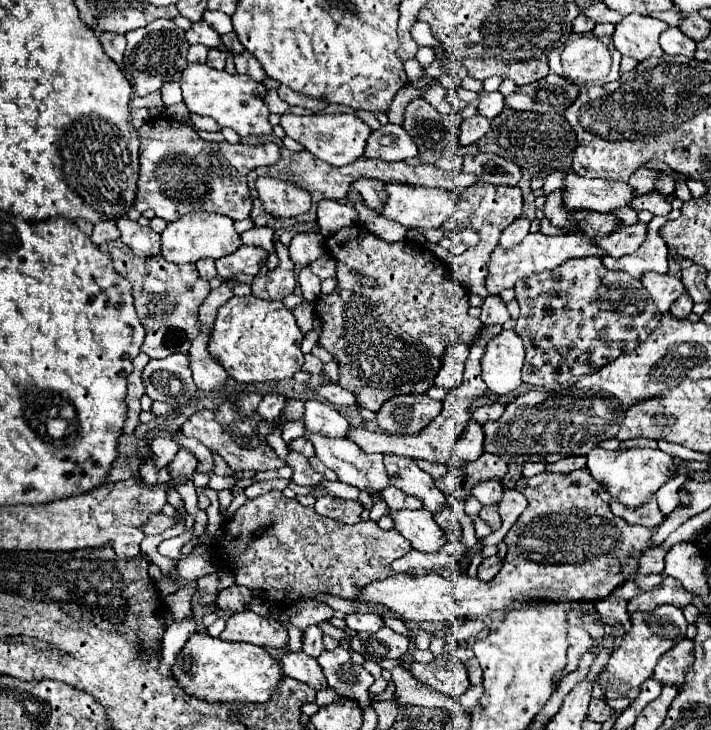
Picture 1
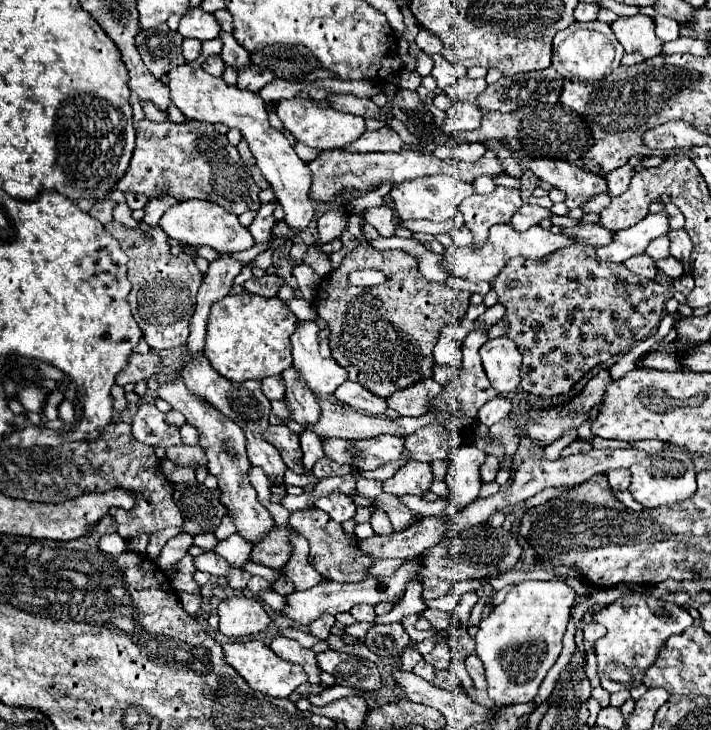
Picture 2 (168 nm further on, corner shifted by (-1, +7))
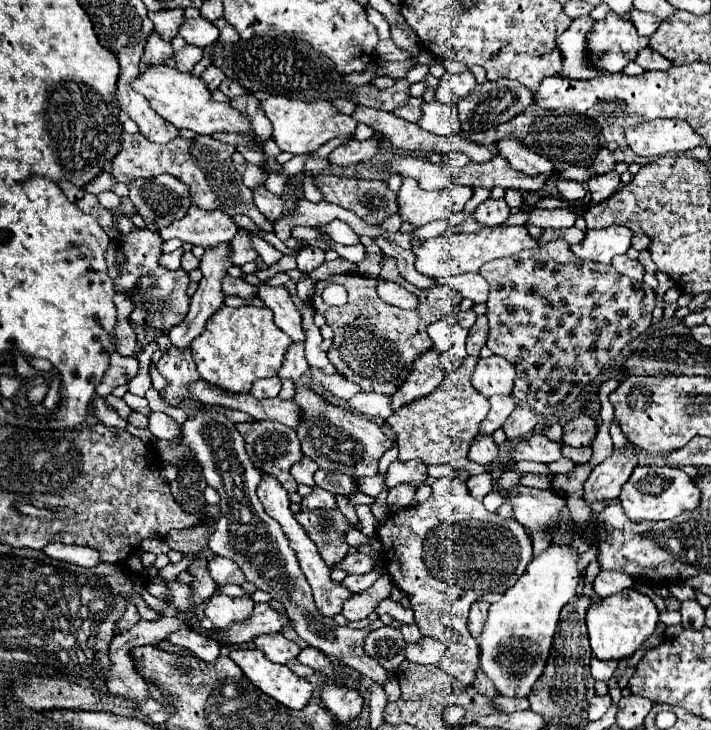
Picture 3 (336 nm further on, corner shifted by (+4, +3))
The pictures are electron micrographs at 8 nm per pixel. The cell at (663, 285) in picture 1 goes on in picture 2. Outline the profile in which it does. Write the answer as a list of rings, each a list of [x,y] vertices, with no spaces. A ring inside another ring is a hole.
[[[638,254],[638,256],[632,256],[624,262],[626,268],[630,268],[632,272],[644,276],[644,278],[650,278],[650,280],[656,280],[660,276],[654,260],[648,256],[648,254]]]

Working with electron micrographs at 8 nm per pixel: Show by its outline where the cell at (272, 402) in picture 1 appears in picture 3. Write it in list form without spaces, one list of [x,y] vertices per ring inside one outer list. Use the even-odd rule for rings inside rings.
[[[277,376],[273,378],[263,378],[263,380],[257,380],[253,382],[253,390],[251,394],[255,398],[275,398],[281,390],[281,380]]]

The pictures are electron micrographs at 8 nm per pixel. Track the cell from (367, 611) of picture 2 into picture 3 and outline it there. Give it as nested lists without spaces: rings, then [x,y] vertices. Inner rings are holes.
[[[383,574],[369,590],[349,596],[349,598],[343,602],[341,614],[343,614],[349,622],[351,622],[351,620],[363,620],[363,618],[367,618],[367,616],[377,608],[377,604],[383,600],[383,592],[391,592],[391,590],[393,590],[393,582],[391,582],[391,578],[389,578],[387,574]]]

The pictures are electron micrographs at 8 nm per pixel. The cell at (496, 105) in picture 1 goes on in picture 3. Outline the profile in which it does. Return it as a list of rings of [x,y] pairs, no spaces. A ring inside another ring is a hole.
[[[471,72],[445,74],[435,90],[435,100],[443,104],[457,104],[461,96],[467,96],[475,88],[475,76]]]

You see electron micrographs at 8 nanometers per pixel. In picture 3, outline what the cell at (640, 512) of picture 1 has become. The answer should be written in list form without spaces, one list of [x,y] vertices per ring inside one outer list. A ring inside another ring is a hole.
[[[627,444],[625,450],[613,450],[609,458],[593,468],[585,482],[583,500],[617,500],[621,486],[629,480],[633,468],[637,466],[637,448]]]

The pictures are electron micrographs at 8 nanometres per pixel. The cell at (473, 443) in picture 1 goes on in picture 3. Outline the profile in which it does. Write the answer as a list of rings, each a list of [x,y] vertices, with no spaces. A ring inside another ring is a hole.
[[[455,476],[435,480],[435,490],[423,504],[391,512],[379,524],[377,540],[381,542],[381,558],[385,562],[387,574],[391,576],[393,584],[407,594],[421,634],[441,640],[447,648],[443,656],[445,660],[439,664],[441,670],[461,684],[471,686],[479,670],[479,640],[475,640],[467,628],[469,608],[483,594],[509,590],[525,572],[533,558],[527,530],[511,518],[501,518],[495,512],[487,512],[485,506],[469,494],[465,482]]]

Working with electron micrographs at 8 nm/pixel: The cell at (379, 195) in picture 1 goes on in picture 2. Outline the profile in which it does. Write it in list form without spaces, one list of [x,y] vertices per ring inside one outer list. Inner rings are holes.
[[[386,204],[368,208],[368,210],[360,212],[360,216],[362,216],[364,222],[372,224],[380,232],[380,236],[392,236],[394,230],[396,230],[396,226],[392,222],[394,220],[394,210],[390,206],[386,206]]]

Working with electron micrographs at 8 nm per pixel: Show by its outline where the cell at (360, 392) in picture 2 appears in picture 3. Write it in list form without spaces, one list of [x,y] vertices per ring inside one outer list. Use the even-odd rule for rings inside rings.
[[[361,392],[357,396],[353,396],[349,400],[349,406],[359,412],[359,414],[365,414],[365,416],[371,416],[371,418],[389,418],[391,416],[391,398],[385,396],[385,394],[367,394],[367,392]]]

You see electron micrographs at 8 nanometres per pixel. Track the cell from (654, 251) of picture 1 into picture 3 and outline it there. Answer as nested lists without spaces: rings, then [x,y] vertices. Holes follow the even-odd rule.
[[[619,224],[607,226],[605,230],[585,230],[585,240],[577,246],[571,246],[571,250],[581,260],[595,260],[607,264],[613,256],[625,254],[629,250],[631,236],[631,230]]]

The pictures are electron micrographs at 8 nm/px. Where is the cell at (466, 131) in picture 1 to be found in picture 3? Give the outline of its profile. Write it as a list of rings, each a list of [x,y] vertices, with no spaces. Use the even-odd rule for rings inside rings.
[[[425,102],[423,104],[423,116],[417,122],[423,130],[429,130],[437,136],[451,136],[461,132],[461,120],[457,114],[457,106],[441,104],[441,102]]]

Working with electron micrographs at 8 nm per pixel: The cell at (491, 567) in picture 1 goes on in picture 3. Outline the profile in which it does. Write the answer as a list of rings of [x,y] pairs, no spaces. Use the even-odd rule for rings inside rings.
[[[475,602],[471,606],[471,614],[469,614],[469,630],[475,638],[481,636],[481,630],[485,626],[485,618],[487,618],[487,610],[489,610],[489,602]]]

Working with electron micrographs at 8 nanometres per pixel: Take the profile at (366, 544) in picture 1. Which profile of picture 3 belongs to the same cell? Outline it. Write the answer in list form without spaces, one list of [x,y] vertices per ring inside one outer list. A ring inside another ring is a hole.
[[[301,510],[295,518],[317,544],[325,564],[335,566],[347,556],[349,544],[345,542],[345,534],[351,524],[341,510]]]

